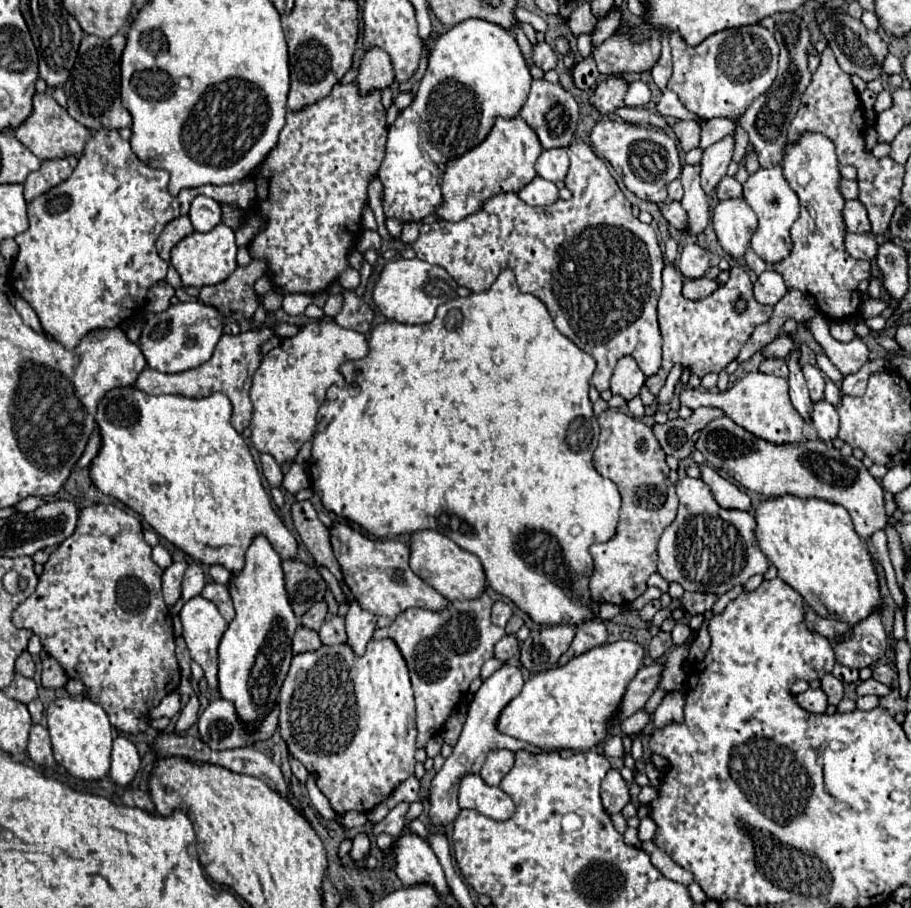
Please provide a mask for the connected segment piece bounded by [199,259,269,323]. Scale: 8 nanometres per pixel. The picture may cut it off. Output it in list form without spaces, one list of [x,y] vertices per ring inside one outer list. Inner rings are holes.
[[[253,259],[245,267],[237,267],[225,281],[201,289],[199,299],[207,305],[217,307],[225,315],[225,323],[253,317],[259,307],[255,297],[255,281],[269,271],[265,259]]]

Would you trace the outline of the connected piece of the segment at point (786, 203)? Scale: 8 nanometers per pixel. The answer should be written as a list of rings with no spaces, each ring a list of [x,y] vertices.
[[[773,165],[769,169],[761,167],[753,175],[749,175],[749,179],[743,183],[743,199],[749,203],[749,207],[759,217],[759,227],[753,233],[751,249],[761,259],[765,259],[769,265],[775,263],[775,261],[781,261],[783,257],[787,257],[787,253],[791,249],[789,229],[797,221],[797,217],[799,217],[799,199],[789,189],[789,185],[787,185],[787,181],[783,177],[781,165]]]

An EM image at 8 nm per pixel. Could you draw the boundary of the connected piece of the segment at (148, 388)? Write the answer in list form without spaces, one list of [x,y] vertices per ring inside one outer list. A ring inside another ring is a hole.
[[[269,327],[263,329],[253,329],[247,333],[239,333],[239,335],[223,335],[215,347],[213,357],[203,363],[197,369],[189,369],[183,373],[159,373],[155,369],[145,369],[135,387],[143,389],[145,393],[151,395],[161,395],[161,393],[175,393],[175,395],[185,395],[185,397],[207,397],[215,391],[223,393],[229,397],[231,405],[233,405],[233,427],[243,433],[243,429],[249,425],[251,421],[251,399],[249,399],[249,389],[251,389],[251,377],[255,373],[255,369],[261,365],[261,353],[259,353],[259,345],[263,341],[267,341],[269,337],[273,337],[273,331]]]

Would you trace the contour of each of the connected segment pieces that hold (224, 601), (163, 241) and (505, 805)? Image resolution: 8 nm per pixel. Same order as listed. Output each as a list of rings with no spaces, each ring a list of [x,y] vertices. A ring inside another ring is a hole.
[[[207,583],[201,595],[217,605],[217,609],[225,617],[225,621],[231,621],[235,617],[231,595],[229,595],[229,589],[225,585],[221,585],[221,583]]]
[[[187,215],[173,219],[173,221],[163,229],[163,233],[161,233],[159,239],[157,239],[157,251],[159,251],[159,255],[161,255],[165,261],[169,261],[169,251],[171,251],[183,237],[187,237],[187,235],[191,235],[191,233],[193,233],[193,225],[191,225],[191,221],[189,221]]]
[[[465,775],[459,783],[459,807],[475,809],[491,819],[509,819],[515,803],[499,787],[487,785],[481,775]]]

